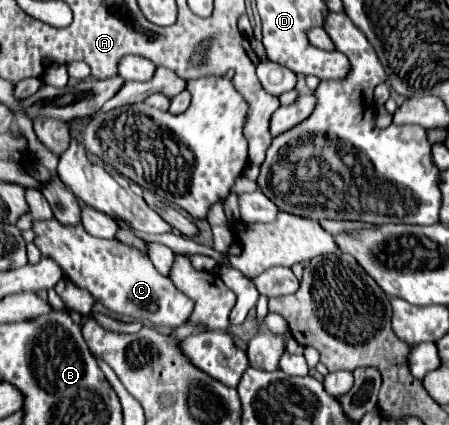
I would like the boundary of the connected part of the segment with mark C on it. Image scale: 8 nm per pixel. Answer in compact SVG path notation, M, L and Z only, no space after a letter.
M55 218L35 220L33 232L33 242L41 250L41 256L49 256L53 262L57 262L67 280L87 290L93 296L93 300L103 304L109 312L167 328L181 326L191 314L193 302L177 290L171 278L161 276L155 270L145 252L137 252L137 248L129 248L119 240L103 240L89 236L89 232L81 228L81 224L65 226Z

